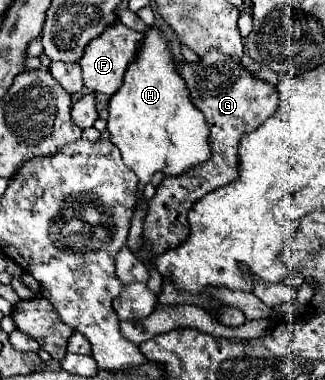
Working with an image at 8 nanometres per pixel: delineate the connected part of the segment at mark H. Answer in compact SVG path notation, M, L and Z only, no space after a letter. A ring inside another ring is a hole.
M157 28L145 32L135 64L125 74L119 92L109 100L107 118L109 140L121 150L123 162L137 174L139 184L147 184L155 172L181 176L209 160L209 128L203 114L187 100L187 88L177 74L175 60L163 34Z

